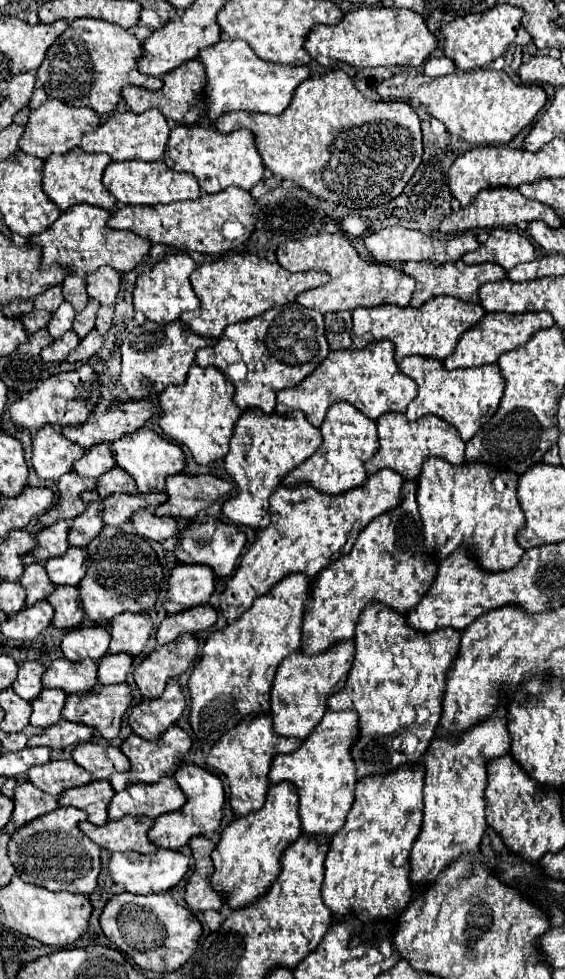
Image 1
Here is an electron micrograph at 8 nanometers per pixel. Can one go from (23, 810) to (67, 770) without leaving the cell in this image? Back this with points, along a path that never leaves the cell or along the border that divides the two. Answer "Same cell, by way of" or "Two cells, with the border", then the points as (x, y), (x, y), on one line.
Two cells, with the border (29, 780), (30, 783), (38, 787), (38, 789), (41, 789), (42, 791), (49, 793), (50, 795), (57, 796)

